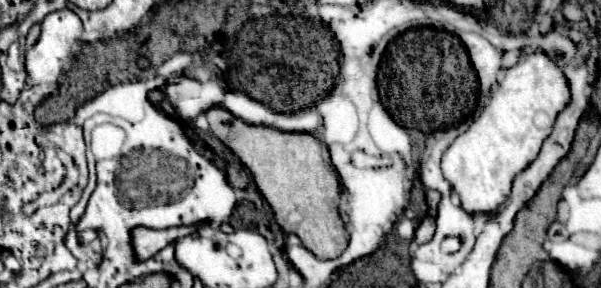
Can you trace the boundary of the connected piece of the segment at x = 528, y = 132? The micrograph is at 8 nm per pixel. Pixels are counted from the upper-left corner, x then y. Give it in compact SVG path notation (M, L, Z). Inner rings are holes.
M532 53L522 63L506 69L504 81L492 95L490 105L442 155L442 173L460 195L462 207L468 213L494 213L504 207L514 177L540 153L558 113L570 101L568 81L558 63L548 55Z

